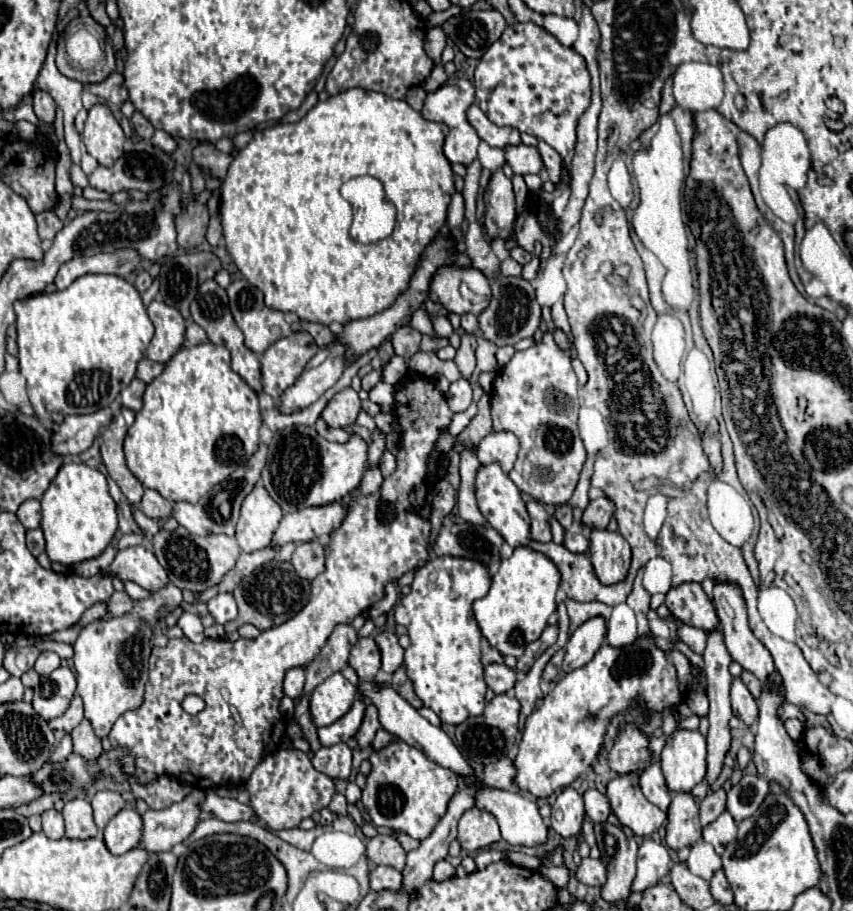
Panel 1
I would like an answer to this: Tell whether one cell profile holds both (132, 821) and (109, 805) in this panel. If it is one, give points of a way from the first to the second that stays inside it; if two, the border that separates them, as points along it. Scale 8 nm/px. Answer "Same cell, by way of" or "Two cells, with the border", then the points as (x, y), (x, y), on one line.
Two cells, with the border (101, 833), (106, 829), (108, 822), (112, 818), (114, 818), (116, 814), (119, 814), (120, 810), (123, 810), (125, 807), (129, 805)

